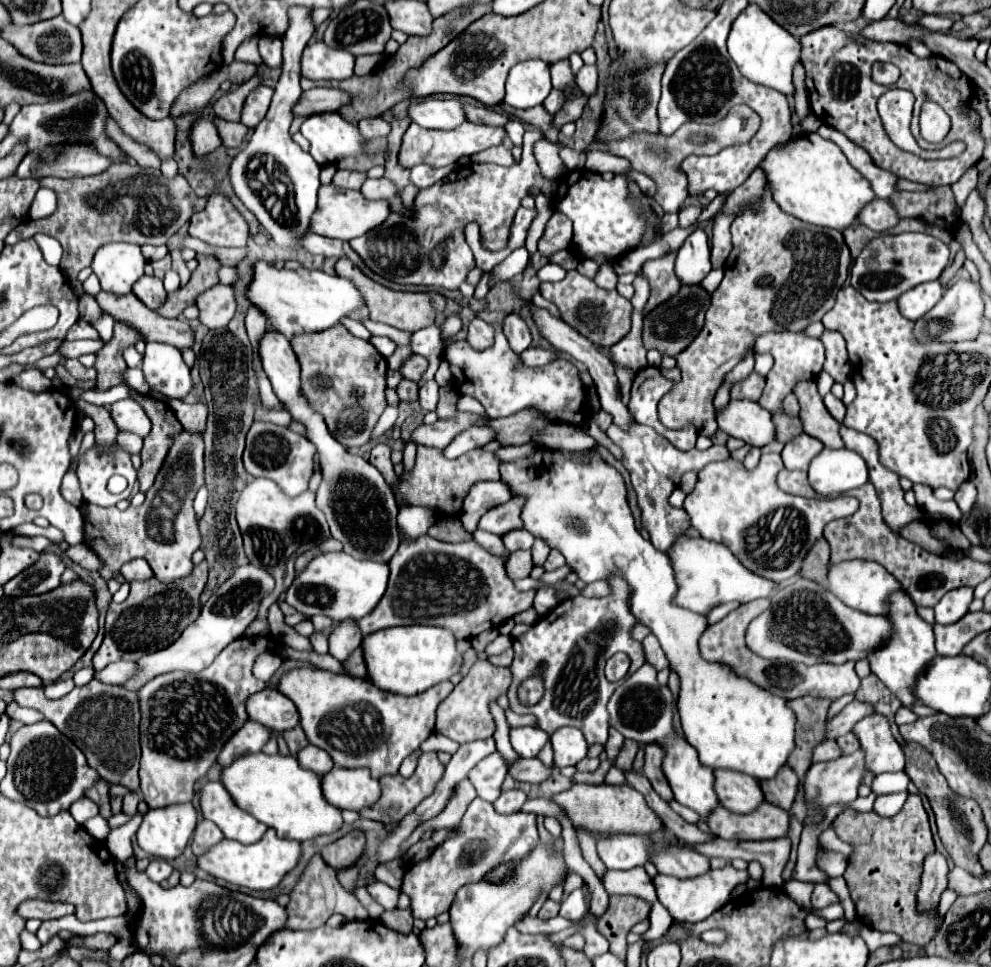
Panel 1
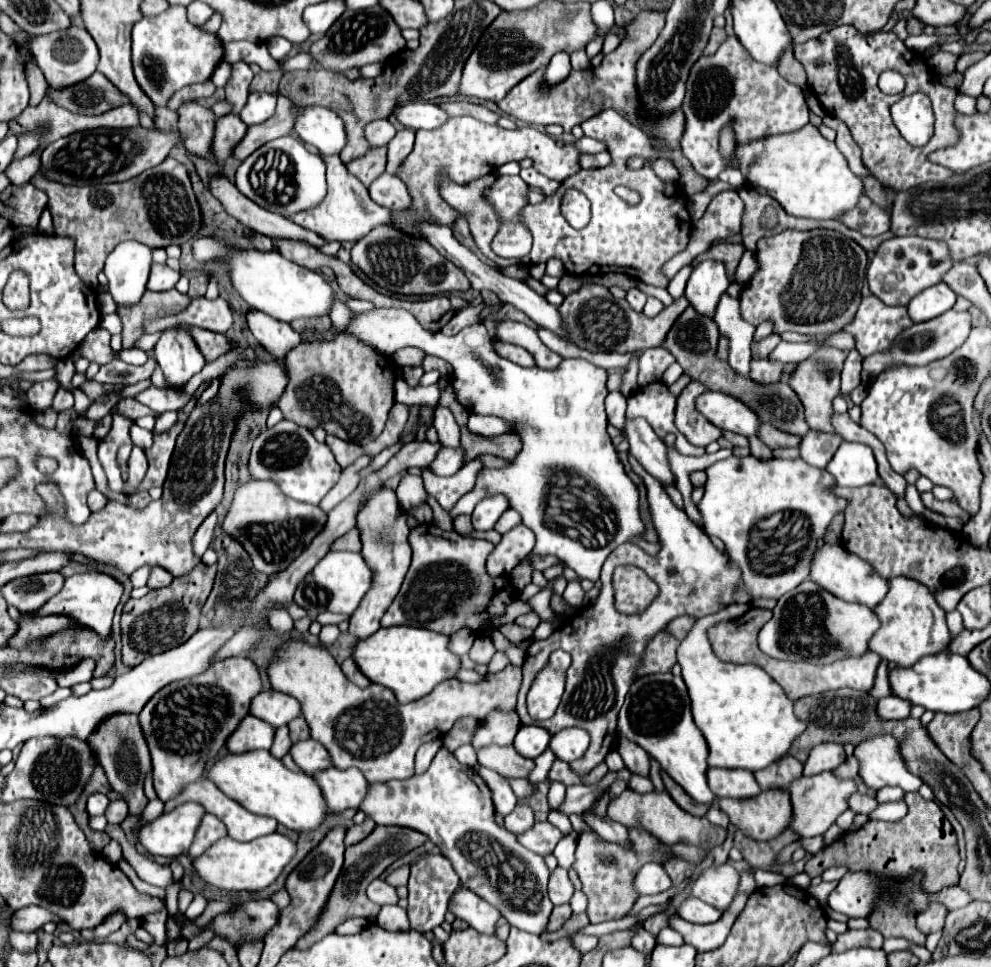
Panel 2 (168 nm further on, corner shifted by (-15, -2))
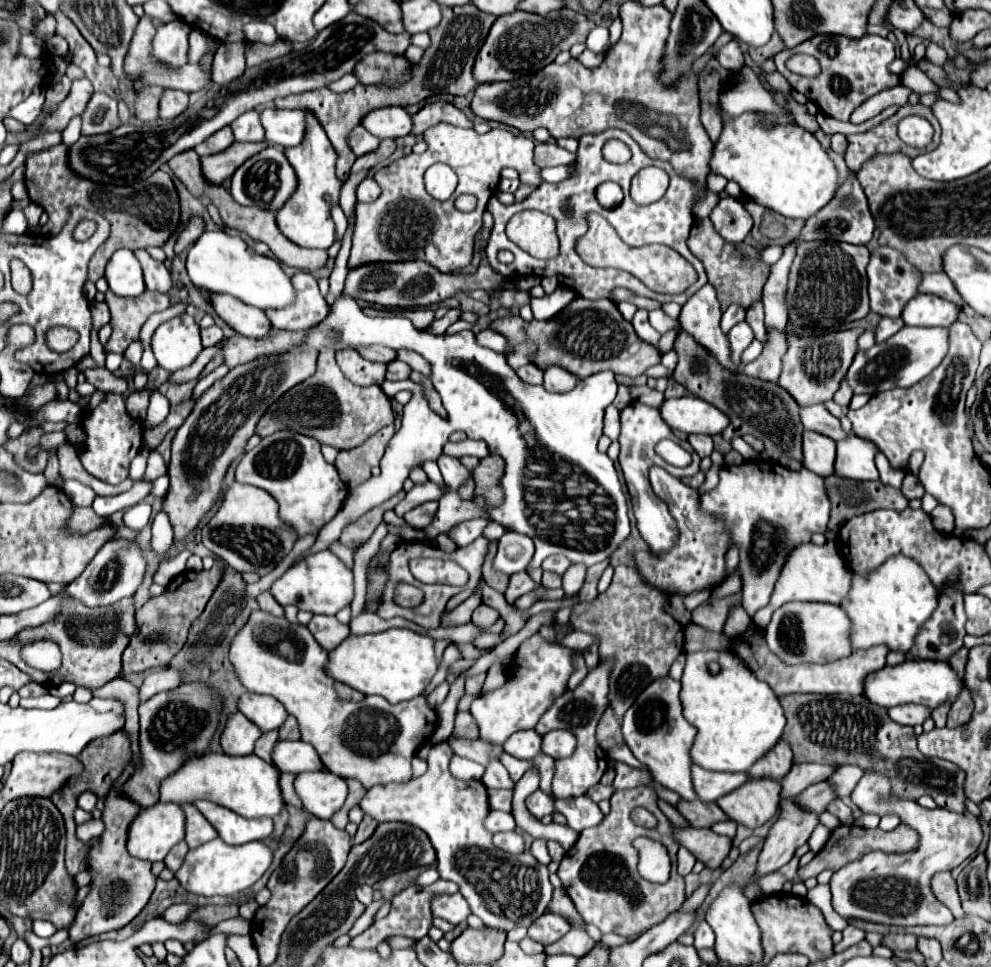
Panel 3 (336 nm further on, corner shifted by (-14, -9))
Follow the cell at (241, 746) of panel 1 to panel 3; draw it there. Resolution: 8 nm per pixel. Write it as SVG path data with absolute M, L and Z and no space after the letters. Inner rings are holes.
M230 713L220 735L220 745L228 755L250 755L262 731L242 713Z

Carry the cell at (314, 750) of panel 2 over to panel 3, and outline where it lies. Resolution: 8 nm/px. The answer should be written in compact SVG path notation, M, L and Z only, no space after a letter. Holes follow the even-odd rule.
M278 741L274 747L276 767L282 773L302 773L302 771L318 771L322 769L322 761L316 749L304 741Z

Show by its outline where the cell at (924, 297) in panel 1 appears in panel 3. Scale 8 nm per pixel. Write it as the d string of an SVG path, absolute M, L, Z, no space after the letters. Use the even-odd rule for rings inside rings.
M918 293L902 311L902 321L910 327L950 327L958 319L960 307L936 295Z

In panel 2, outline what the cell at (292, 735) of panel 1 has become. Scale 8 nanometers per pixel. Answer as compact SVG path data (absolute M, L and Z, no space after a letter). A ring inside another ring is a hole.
M295 718L295 720L289 724L289 734L291 734L291 740L295 740L295 742L301 742L301 740L311 738L311 736L309 736L309 726L307 726L305 718Z

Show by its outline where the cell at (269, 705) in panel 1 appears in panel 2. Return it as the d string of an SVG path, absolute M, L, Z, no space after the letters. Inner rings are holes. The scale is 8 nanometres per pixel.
M265 690L251 700L251 714L265 720L273 728L279 728L301 716L301 704L289 694Z

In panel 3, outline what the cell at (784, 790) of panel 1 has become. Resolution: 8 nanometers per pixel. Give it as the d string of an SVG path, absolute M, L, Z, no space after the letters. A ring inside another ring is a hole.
M782 737L776 747L772 747L762 759L758 759L758 763L754 763L754 767L748 771L750 779L760 779L760 777L768 777L774 781L780 781L792 767L792 749L790 743L786 743L786 739Z

